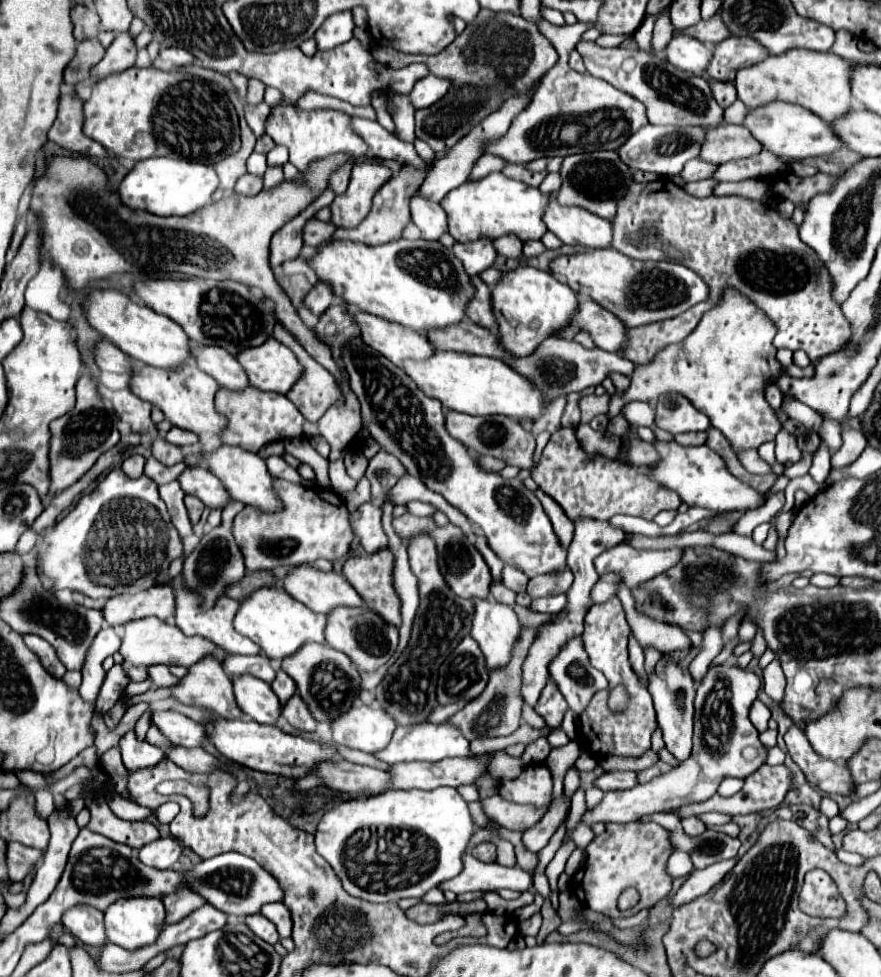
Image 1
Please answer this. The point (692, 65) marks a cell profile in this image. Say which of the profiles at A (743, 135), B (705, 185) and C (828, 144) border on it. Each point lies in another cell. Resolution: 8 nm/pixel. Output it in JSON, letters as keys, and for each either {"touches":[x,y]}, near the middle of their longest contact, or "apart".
{"A":"apart","B":"apart","C":"apart"}

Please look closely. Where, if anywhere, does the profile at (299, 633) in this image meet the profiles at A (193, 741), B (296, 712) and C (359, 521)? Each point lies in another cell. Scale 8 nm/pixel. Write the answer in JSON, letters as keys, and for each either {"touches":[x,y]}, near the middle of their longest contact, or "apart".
{"A":"apart","B":"apart","C":"apart"}

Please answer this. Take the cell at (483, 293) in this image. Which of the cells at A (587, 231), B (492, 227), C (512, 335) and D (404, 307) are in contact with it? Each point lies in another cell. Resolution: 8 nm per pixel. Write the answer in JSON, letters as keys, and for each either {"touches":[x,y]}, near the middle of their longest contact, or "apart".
{"A":"apart","B":"apart","C":{"touches":[494,309]},"D":{"touches":[472,297]}}

